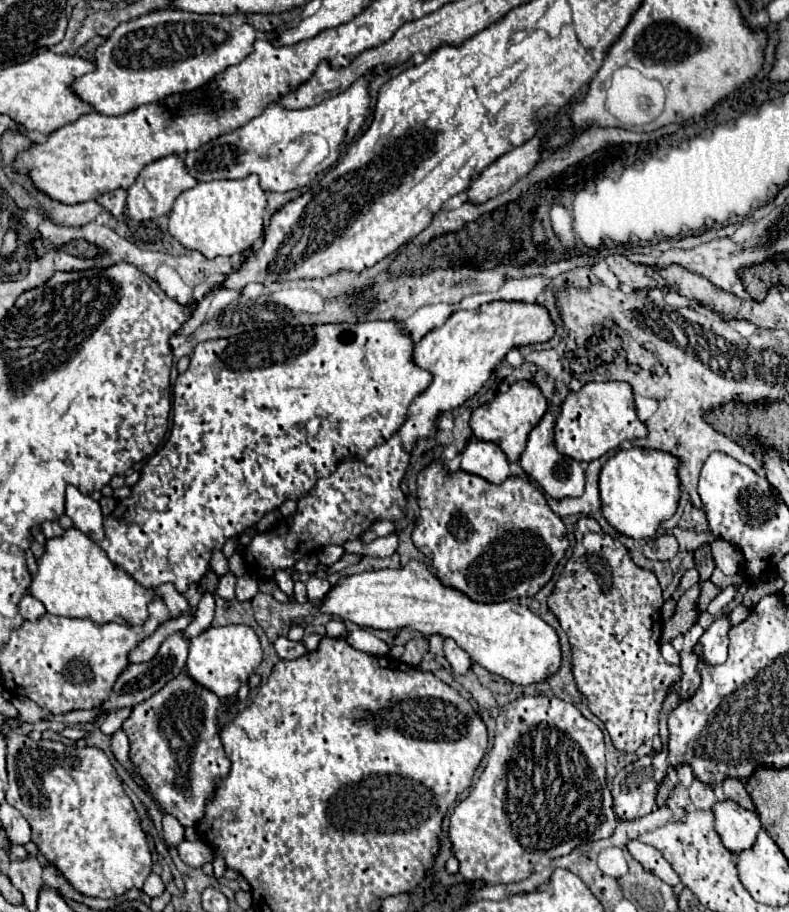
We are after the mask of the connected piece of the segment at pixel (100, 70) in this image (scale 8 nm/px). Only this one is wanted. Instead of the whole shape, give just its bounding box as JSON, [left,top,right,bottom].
[70,9,256,115]

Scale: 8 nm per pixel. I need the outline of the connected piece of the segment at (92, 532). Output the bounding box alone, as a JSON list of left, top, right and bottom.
[66,487,104,543]

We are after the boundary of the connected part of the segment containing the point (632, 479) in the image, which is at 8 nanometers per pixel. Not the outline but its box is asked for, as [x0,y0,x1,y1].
[600,449,680,539]

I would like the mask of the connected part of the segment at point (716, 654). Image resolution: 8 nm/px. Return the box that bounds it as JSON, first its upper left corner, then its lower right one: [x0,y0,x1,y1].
[698,617,728,665]

